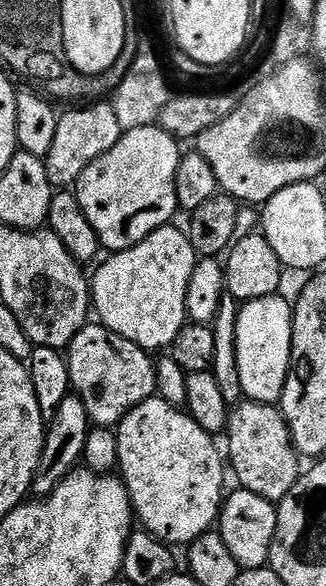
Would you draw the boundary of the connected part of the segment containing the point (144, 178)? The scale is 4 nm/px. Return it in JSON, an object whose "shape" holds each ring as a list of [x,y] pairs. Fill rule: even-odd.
{"shape":[[[160,126],[148,128],[130,128],[122,131],[119,142],[107,150],[83,174],[75,185],[75,193],[86,222],[95,230],[100,247],[106,253],[122,252],[131,246],[139,246],[143,238],[147,238],[155,230],[166,227],[173,215],[179,212],[176,196],[176,172],[183,157],[182,145],[177,137]]]}

